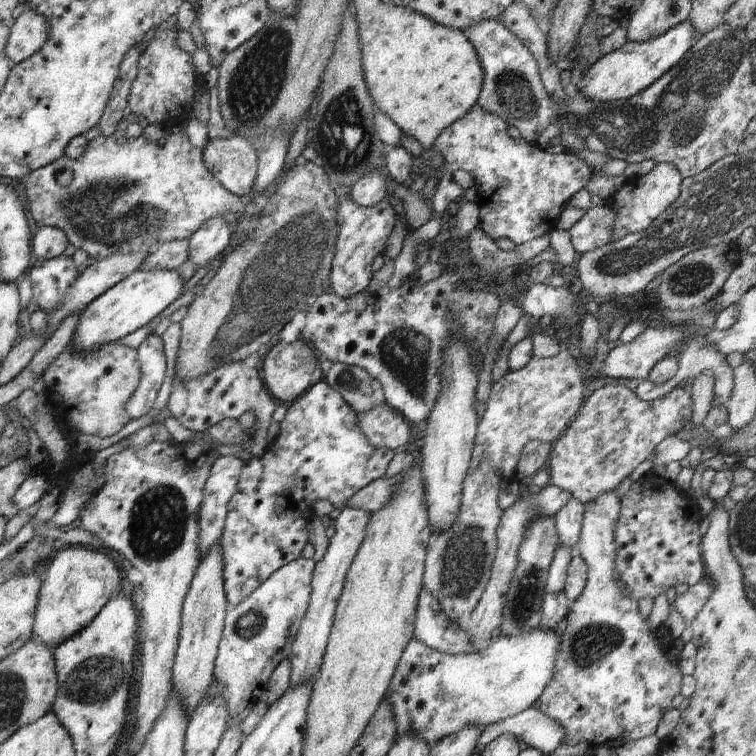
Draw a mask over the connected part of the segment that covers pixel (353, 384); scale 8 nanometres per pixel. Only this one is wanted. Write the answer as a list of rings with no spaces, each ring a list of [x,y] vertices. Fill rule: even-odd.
[[[334,363],[328,372],[323,373],[322,380],[338,392],[358,415],[374,406],[370,386],[372,378],[363,368]]]

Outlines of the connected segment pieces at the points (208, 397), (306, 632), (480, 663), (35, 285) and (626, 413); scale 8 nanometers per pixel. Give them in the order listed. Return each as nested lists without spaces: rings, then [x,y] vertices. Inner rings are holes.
[[[244,361],[225,363],[195,379],[185,381],[175,379],[167,404],[174,419],[183,427],[197,433],[204,433],[221,420],[232,418],[238,420],[245,412],[251,412],[257,420],[254,443],[249,449],[251,454],[262,454],[262,450],[265,450],[268,444],[266,432],[278,405],[265,382],[260,379],[258,371],[246,365]]]
[[[346,507],[341,510],[340,515],[334,521],[334,535],[329,540],[327,551],[322,560],[315,564],[308,610],[305,612],[298,634],[291,646],[289,659],[292,669],[290,675],[292,687],[300,687],[303,683],[314,682],[319,675],[344,581],[353,558],[366,536],[365,530],[370,522],[371,514],[360,507]]]
[[[537,629],[521,637],[501,635],[475,653],[447,655],[412,637],[403,650],[386,694],[397,722],[397,736],[412,734],[432,745],[465,726],[485,727],[534,706],[553,677],[558,643],[559,629],[554,633]]]
[[[64,255],[53,259],[37,258],[25,275],[32,284],[32,302],[46,313],[55,309],[60,301],[64,301],[68,287],[75,283],[79,275],[76,268],[72,258]]]
[[[683,384],[674,387],[670,394],[665,394],[653,401],[640,400],[627,387],[606,385],[586,398],[586,402],[583,402],[566,430],[552,444],[550,460],[548,460],[549,484],[571,492],[572,496],[583,505],[588,505],[601,494],[615,492],[625,478],[628,478],[644,460],[648,460],[648,456],[656,450],[660,442],[666,437],[674,436],[686,426],[686,422],[691,420],[692,413],[691,389]]]

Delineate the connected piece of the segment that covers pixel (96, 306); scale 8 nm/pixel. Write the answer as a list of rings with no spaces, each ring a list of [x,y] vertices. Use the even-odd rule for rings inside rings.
[[[138,269],[95,298],[79,314],[71,344],[76,351],[97,351],[101,346],[121,341],[146,326],[182,294],[182,278],[177,271]]]

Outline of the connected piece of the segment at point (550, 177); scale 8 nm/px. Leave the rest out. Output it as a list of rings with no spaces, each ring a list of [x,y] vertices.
[[[476,103],[470,110],[466,111],[466,114],[462,115],[462,118],[458,118],[457,121],[450,123],[450,126],[447,126],[439,135],[438,138],[434,141],[432,152],[440,154],[444,157],[444,166],[441,169],[445,172],[451,171],[452,168],[458,167],[462,170],[467,170],[474,179],[476,190],[477,190],[477,200],[476,203],[479,204],[479,226],[494,242],[497,238],[508,238],[512,240],[515,246],[518,244],[524,244],[528,240],[534,240],[543,234],[549,234],[550,231],[556,229],[560,219],[560,215],[565,210],[568,205],[569,200],[578,192],[584,190],[586,183],[590,180],[590,177],[593,175],[593,170],[591,166],[584,160],[581,159],[573,151],[568,151],[564,149],[562,152],[553,153],[546,151],[545,149],[538,148],[536,143],[528,142],[523,137],[518,137],[513,139],[508,135],[509,124],[503,118],[500,118],[497,114],[493,112],[484,110],[478,103]]]

